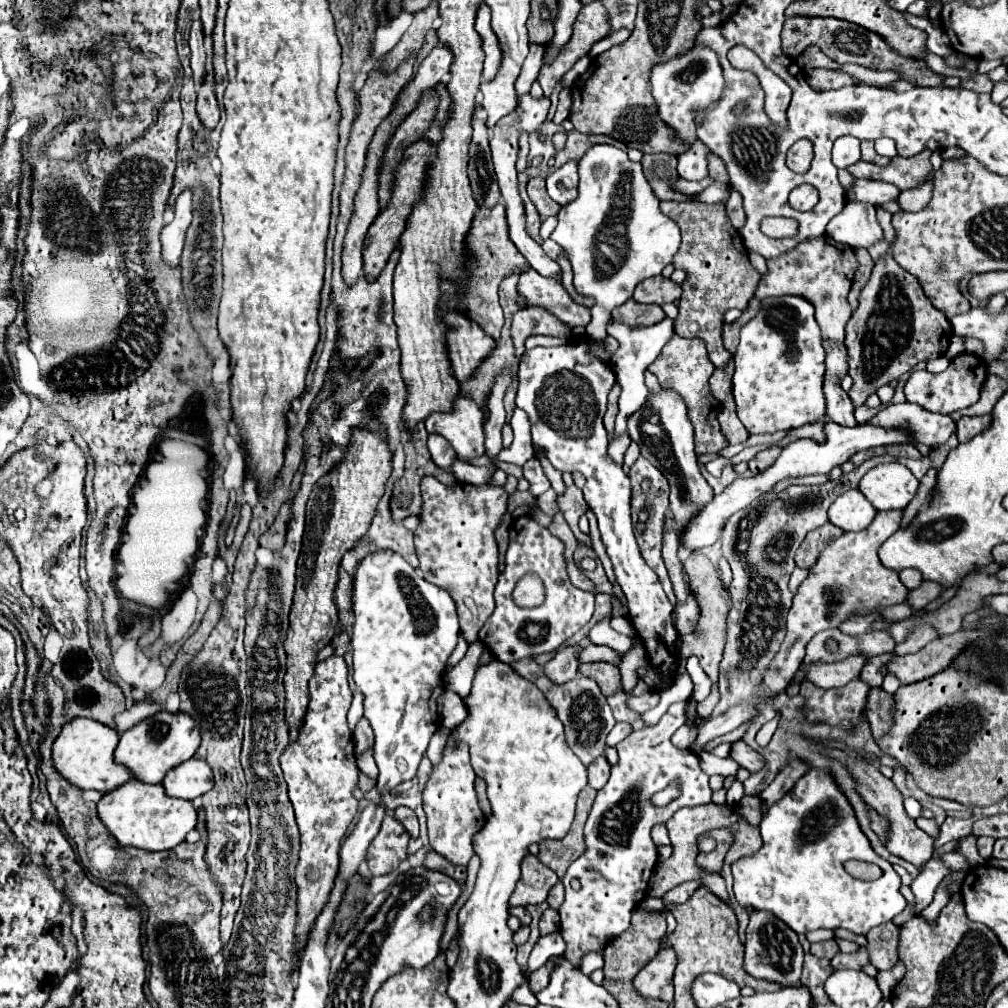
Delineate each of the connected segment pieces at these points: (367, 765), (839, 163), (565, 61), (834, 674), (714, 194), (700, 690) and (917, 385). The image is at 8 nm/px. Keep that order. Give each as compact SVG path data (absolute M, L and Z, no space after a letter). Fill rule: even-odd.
M373 749L367 750L357 759L357 765L362 773L371 778L375 778L378 776L378 768L372 756Z
M843 136L833 144L833 163L838 169L846 169L861 159L860 140Z
M593 1L589 5L585 5L573 25L573 35L571 41L557 53L557 57L541 67L539 73L539 85L545 93L545 97L551 97L557 81L581 59L585 57L593 43L605 39L611 31L609 25L609 15L605 11L605 7L599 1Z
M847 657L837 663L803 663L793 677L793 683L811 681L817 687L843 687L851 681L851 675L859 675L867 657Z
M711 183L709 187L705 187L701 193L695 195L697 201L703 201L703 203L721 203L729 197L729 187L723 185L723 183Z
M689 657L689 659L687 659L687 671L689 671L689 675L691 675L691 679L693 679L693 685L695 685L695 689L693 689L693 699L695 699L697 703L705 701L707 695L711 693L713 683L711 683L709 675L701 669L697 657Z
M965 353L965 355L955 357L951 361L951 365L939 375L925 373L925 371L913 371L905 383L905 397L909 403L917 403L919 407L923 407L927 411L949 415L957 409L965 409L965 407L975 405L979 401L979 393L981 393L985 379L987 379L985 361L975 357L975 355Z

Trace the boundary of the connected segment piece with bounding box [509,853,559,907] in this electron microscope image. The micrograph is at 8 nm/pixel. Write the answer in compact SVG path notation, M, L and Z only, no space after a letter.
M527 853L523 857L521 865L521 879L517 881L517 887L509 899L511 907L517 905L537 905L547 899L549 889L557 883L559 879L551 869L547 869L535 855Z

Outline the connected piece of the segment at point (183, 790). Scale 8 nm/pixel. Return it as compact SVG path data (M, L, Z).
M189 759L179 767L173 767L165 779L163 787L167 795L177 799L195 799L211 791L213 787L213 771L201 759Z

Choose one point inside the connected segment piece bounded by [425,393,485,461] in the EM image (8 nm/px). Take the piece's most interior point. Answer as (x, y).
(462, 426)

